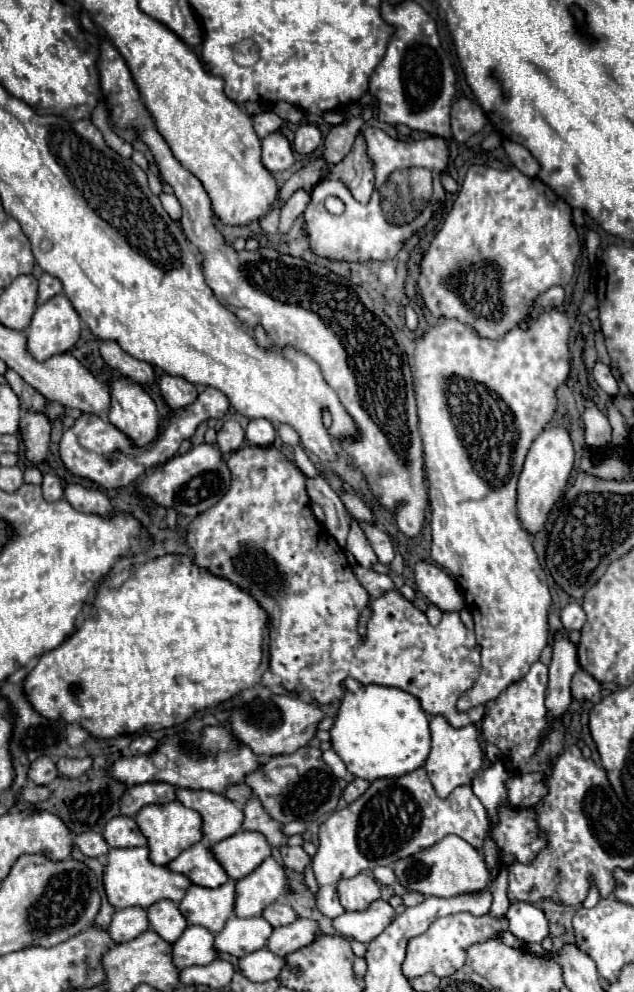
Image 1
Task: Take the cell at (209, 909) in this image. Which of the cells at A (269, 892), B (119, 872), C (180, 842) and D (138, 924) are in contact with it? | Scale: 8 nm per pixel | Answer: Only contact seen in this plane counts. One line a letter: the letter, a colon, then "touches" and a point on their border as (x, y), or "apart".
A: touches (235, 898)
B: touches (186, 892)
C: apart
D: apart

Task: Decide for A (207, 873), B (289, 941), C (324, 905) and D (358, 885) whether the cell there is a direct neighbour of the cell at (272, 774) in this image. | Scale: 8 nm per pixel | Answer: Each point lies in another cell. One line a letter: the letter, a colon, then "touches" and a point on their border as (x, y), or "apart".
A: apart
B: apart
C: touches (330, 813)
D: apart

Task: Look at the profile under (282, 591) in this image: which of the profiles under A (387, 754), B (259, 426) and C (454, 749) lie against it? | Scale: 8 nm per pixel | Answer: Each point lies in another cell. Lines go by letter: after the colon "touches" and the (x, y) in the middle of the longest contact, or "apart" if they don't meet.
A: touches (383, 685)
B: touches (260, 446)
C: touches (451, 724)

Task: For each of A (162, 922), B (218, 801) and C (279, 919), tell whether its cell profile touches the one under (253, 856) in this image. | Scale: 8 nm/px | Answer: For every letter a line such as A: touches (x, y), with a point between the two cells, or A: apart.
A: apart
B: touches (226, 837)
C: apart

